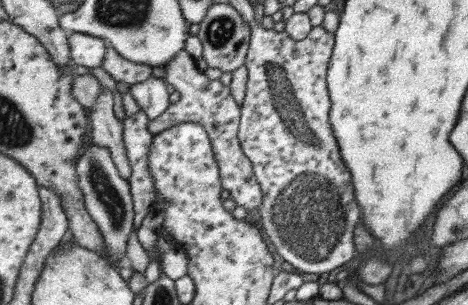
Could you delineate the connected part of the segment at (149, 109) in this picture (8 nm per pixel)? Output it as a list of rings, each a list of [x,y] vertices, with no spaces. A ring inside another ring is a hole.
[[[150,75],[146,80],[129,86],[130,96],[149,120],[162,114],[169,105],[166,85],[162,79]]]

